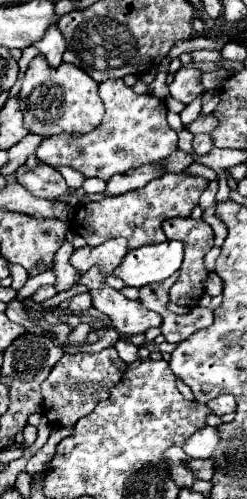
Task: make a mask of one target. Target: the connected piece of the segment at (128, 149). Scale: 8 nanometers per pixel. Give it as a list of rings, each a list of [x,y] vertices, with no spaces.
[[[122,78],[104,80],[98,92],[106,114],[98,128],[86,134],[56,134],[44,138],[36,156],[48,166],[70,166],[87,178],[102,178],[108,182],[114,174],[124,174],[152,160],[168,158],[178,150],[178,136],[166,122],[166,104],[152,94],[136,94]]]

